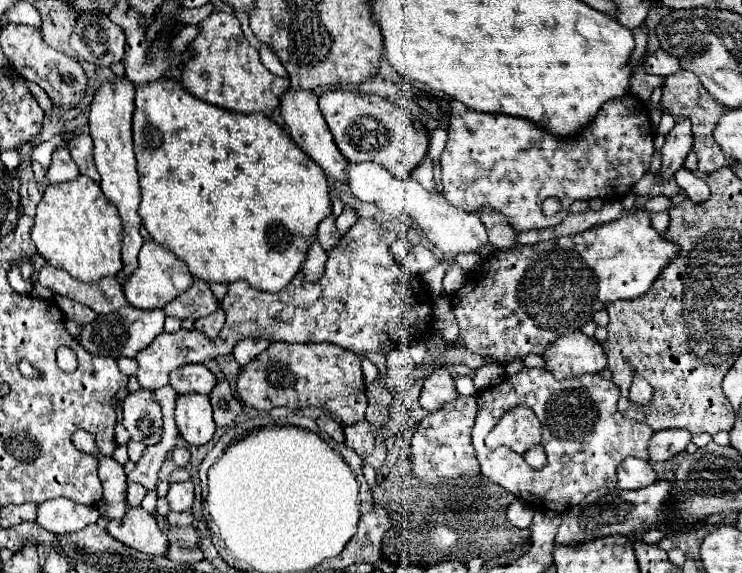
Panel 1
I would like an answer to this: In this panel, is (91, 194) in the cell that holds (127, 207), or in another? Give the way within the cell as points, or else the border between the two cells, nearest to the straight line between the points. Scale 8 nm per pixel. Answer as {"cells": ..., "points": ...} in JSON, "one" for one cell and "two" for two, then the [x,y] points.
{"cells":"two","points":[[99,183],[105,198],[108,198],[109,202],[116,206],[124,226],[125,235],[122,239],[123,267],[117,276]]}

